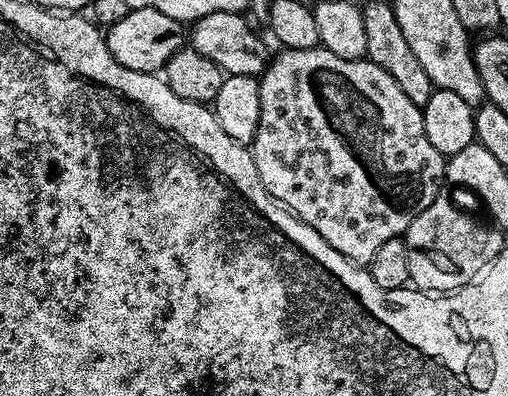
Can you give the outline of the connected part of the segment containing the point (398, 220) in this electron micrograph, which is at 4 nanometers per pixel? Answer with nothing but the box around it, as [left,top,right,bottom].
[250,47,446,263]

